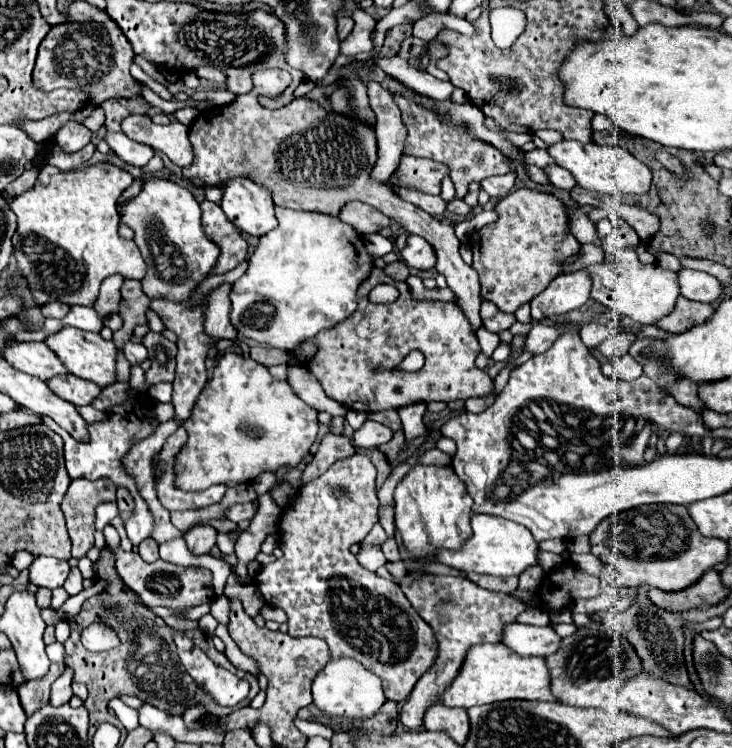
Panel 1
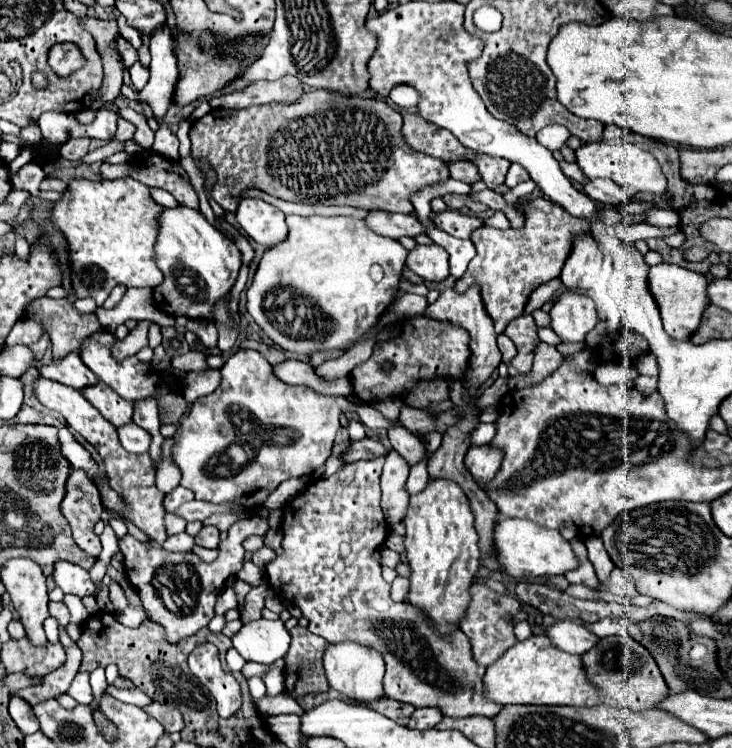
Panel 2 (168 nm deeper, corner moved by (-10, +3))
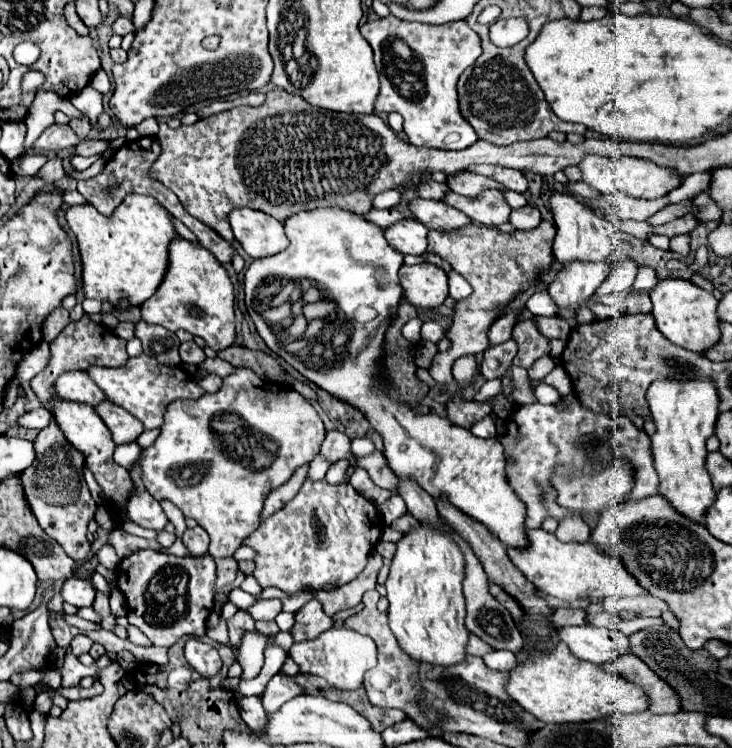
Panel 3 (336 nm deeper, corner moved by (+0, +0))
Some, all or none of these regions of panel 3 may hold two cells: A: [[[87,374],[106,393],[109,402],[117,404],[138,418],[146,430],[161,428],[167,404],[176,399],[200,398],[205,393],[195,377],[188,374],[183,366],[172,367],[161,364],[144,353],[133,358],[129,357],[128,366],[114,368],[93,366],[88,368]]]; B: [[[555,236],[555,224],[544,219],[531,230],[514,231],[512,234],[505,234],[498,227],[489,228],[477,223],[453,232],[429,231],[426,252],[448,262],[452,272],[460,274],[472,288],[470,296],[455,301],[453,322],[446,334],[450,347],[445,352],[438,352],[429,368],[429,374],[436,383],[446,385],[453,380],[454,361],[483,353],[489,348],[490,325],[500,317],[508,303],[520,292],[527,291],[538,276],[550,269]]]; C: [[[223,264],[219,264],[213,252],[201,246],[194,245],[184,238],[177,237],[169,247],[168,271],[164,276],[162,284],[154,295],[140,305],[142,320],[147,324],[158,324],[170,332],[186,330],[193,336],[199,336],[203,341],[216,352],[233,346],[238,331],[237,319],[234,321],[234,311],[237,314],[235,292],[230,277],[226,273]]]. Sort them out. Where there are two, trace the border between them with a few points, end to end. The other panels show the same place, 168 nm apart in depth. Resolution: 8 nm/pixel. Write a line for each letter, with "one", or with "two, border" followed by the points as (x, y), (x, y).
A: one
B: one
C: one

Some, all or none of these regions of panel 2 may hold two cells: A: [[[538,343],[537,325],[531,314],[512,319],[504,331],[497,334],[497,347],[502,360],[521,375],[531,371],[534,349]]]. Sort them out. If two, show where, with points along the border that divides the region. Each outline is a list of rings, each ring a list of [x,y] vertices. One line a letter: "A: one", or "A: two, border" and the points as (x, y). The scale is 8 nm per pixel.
A: two, border (502, 332), (511, 340), (516, 349), (509, 363)

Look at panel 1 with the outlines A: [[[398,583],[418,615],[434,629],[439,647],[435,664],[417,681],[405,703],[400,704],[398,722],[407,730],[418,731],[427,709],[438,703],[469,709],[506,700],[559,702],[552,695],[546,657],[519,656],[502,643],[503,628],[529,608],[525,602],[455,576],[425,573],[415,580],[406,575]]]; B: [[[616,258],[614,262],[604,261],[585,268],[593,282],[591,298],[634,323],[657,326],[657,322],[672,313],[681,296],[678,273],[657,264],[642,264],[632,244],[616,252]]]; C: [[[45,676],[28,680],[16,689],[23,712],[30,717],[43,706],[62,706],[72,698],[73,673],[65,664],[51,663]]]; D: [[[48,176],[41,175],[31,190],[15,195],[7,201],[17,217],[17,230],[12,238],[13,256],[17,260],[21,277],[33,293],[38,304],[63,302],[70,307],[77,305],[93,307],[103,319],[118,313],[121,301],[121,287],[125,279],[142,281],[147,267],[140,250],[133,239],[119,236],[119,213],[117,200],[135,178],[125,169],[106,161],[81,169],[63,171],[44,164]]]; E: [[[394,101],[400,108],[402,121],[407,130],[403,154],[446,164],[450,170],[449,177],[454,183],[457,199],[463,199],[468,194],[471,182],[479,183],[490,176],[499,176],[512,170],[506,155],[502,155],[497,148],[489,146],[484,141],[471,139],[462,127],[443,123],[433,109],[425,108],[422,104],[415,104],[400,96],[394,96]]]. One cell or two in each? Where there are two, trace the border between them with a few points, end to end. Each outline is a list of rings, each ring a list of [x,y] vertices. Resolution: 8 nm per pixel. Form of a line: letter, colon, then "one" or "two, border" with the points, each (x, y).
A: two, border (501, 643), (485, 642), (473, 645), (467, 651), (457, 675), (440, 695), (441, 702)
B: one
C: two, border (66, 667), (49, 687), (49, 704)
D: two, border (124, 279), (119, 274), (108, 275), (101, 282), (99, 293), (94, 300), (93, 306)
E: one

